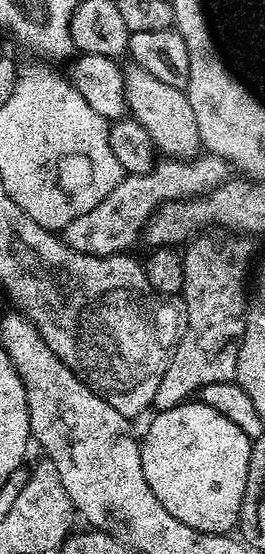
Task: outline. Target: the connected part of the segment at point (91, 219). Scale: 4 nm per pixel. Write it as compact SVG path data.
M207 152L191 157L189 161L159 160L147 173L123 176L122 182L112 187L112 191L108 191L108 195L104 195L104 199L100 199L100 203L92 207L92 211L70 218L65 229L61 230L61 241L72 251L84 255L110 257L113 253L125 253L137 237L139 240L143 236L146 221L156 212L158 206L171 201L201 197L226 180L226 162Z

